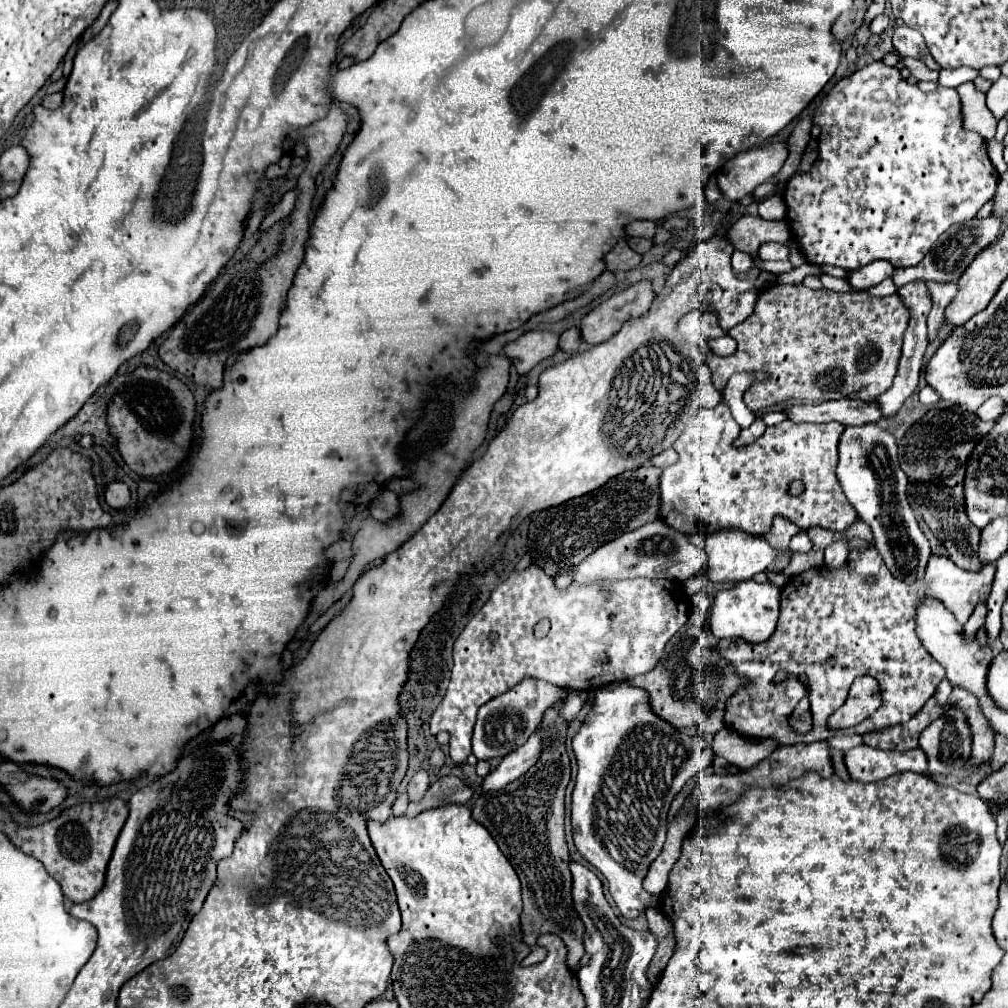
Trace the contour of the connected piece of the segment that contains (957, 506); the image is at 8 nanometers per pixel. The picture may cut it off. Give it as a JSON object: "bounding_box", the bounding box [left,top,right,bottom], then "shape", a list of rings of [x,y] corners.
{"bounding_box":[899,401,993,571],"shape":[[[939,401],[919,421],[915,421],[899,441],[899,463],[909,477],[909,505],[925,519],[929,529],[937,533],[941,543],[947,547],[951,561],[965,571],[979,571],[983,563],[977,557],[979,529],[965,517],[963,471],[973,445],[977,445],[983,433],[989,433],[989,427],[993,427],[993,421],[985,423],[961,405]]]}

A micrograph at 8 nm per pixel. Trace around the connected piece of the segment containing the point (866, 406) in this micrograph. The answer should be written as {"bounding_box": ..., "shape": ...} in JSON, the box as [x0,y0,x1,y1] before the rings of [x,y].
{"bounding_box":[785,399,883,425],"shape":[[[839,399],[839,401],[825,401],[815,405],[793,405],[785,409],[785,413],[789,415],[789,419],[797,423],[839,421],[843,425],[865,425],[865,423],[879,421],[883,417],[877,401],[861,401],[861,399]]]}

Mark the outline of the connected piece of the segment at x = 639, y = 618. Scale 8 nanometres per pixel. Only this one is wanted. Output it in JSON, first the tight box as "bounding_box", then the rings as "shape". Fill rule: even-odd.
{"bounding_box":[431,565,685,763],"shape":[[[531,565],[523,571],[513,571],[509,579],[491,593],[491,599],[479,609],[479,613],[469,621],[469,625],[455,641],[449,691],[431,717],[431,735],[447,731],[451,737],[451,759],[455,763],[465,763],[471,755],[471,735],[477,711],[493,697],[507,693],[525,677],[543,679],[563,689],[567,687],[573,691],[593,691],[601,685],[649,673],[661,659],[665,643],[685,625],[685,621],[685,595],[681,587],[669,579],[625,579],[587,585],[571,583],[565,591],[559,591],[553,583],[553,577],[547,575],[539,565]],[[543,617],[551,619],[551,631],[547,637],[535,639],[533,627]],[[493,633],[497,635],[495,641],[491,641]]]}

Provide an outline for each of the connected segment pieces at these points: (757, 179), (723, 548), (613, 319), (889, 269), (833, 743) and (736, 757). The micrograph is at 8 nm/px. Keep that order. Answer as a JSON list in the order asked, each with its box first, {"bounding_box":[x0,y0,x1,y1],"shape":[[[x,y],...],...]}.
[{"bounding_box":[717,141,787,201],"shape":[[[777,141],[765,145],[763,149],[749,149],[745,153],[737,153],[733,159],[727,161],[727,165],[717,177],[723,197],[739,201],[745,195],[753,193],[757,185],[769,181],[773,175],[779,173],[787,157],[787,141]]]},{"bounding_box":[705,529,785,583],"shape":[[[721,529],[721,531],[709,533],[705,549],[709,555],[709,561],[707,561],[709,577],[713,581],[733,581],[733,583],[753,579],[753,575],[765,571],[777,557],[785,555],[785,551],[771,547],[763,537],[753,537],[739,529]]]},{"bounding_box":[579,281,653,345],"shape":[[[639,281],[633,287],[615,293],[603,301],[589,315],[583,317],[579,329],[581,339],[589,345],[599,345],[613,337],[629,317],[641,317],[653,303],[653,289],[649,281]]]},{"bounding_box":[847,261,895,289],"shape":[[[873,261],[873,263],[857,269],[857,271],[851,271],[847,281],[855,289],[869,289],[869,287],[881,283],[883,279],[891,277],[893,271],[895,271],[895,267],[889,261]]]},{"bounding_box":[828,735,863,752],"shape":[[[841,735],[841,736],[834,736],[830,739],[828,739],[828,744],[830,745],[830,748],[836,748],[838,750],[841,750],[843,752],[846,752],[847,750],[862,745],[863,744],[863,738],[861,735]]]},{"bounding_box":[713,729,777,771],"shape":[[[721,729],[713,739],[715,755],[721,755],[739,771],[751,769],[753,765],[757,765],[757,761],[769,757],[776,748],[777,741],[774,739],[748,741],[729,729]]]}]

